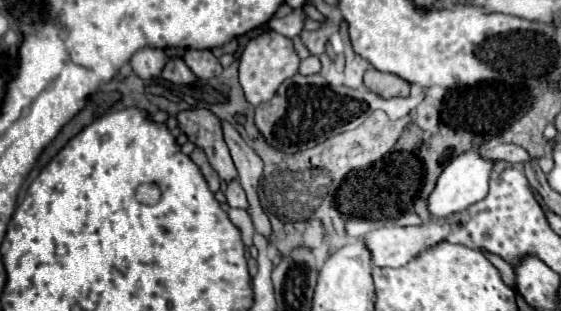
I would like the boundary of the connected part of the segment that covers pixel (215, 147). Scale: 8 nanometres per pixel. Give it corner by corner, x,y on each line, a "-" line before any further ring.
197,108
189,112
181,112
177,120
179,120
179,128
189,136
189,140
205,150
211,166
223,180
229,182
237,178
237,168
223,140
221,122
217,116
213,116
209,110

